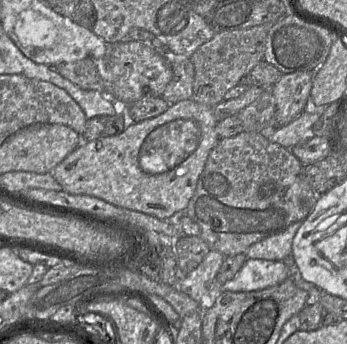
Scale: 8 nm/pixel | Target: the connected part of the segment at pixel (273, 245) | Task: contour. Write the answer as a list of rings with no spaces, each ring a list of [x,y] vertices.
[[[294,222],[282,232],[254,243],[246,252],[247,258],[282,261],[291,256],[292,242],[301,224]]]

